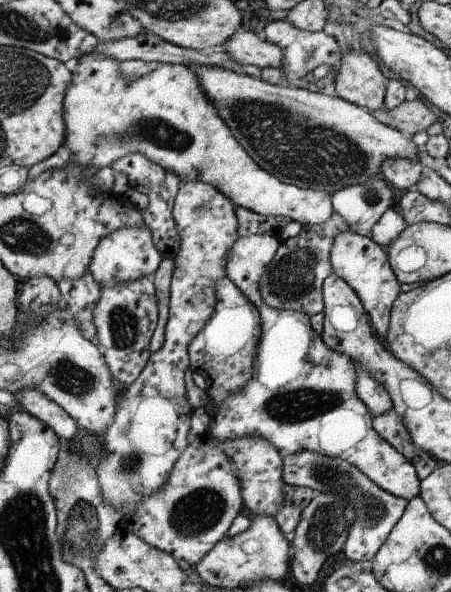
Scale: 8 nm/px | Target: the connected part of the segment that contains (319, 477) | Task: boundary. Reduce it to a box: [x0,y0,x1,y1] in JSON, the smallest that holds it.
[284,451,408,562]

